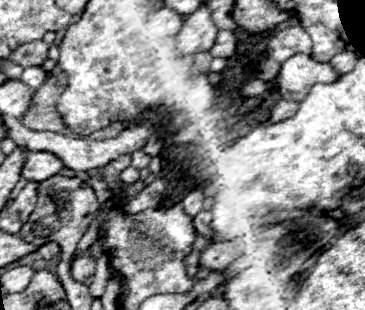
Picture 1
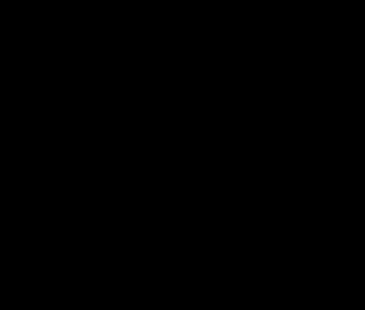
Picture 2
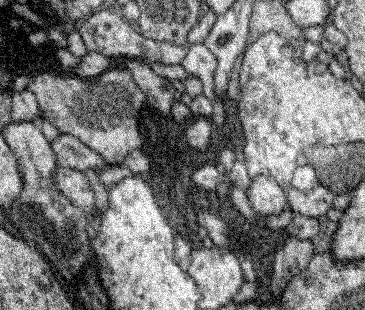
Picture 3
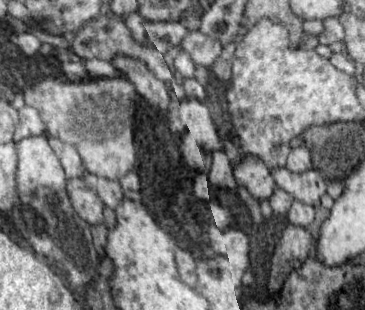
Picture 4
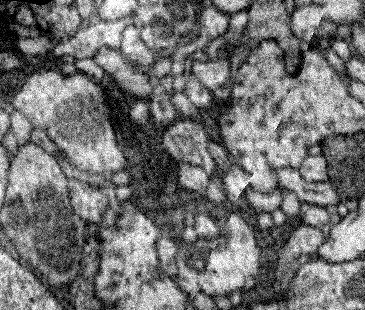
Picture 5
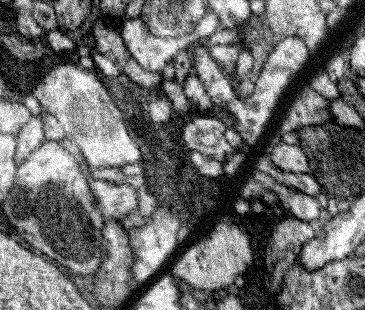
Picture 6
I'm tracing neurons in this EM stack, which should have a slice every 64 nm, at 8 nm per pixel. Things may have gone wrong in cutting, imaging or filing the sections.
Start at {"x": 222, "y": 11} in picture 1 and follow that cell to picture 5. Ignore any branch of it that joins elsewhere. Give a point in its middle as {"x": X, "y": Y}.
{"x": 313, "y": 216}

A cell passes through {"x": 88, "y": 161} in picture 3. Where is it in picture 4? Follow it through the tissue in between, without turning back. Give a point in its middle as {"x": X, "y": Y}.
{"x": 72, "y": 160}

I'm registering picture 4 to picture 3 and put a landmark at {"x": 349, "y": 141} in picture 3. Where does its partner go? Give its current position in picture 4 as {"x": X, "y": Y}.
{"x": 341, "y": 121}

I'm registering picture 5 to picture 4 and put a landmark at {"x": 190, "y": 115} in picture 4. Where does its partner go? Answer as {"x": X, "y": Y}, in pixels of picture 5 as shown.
{"x": 186, "y": 137}

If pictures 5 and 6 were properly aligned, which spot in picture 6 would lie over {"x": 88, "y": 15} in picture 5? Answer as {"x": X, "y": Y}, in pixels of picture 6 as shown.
{"x": 96, "y": 7}

